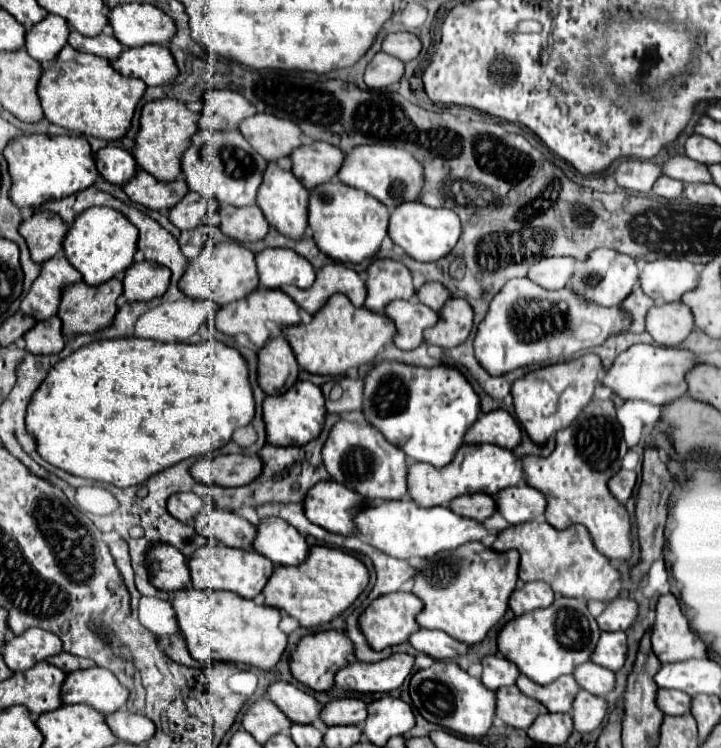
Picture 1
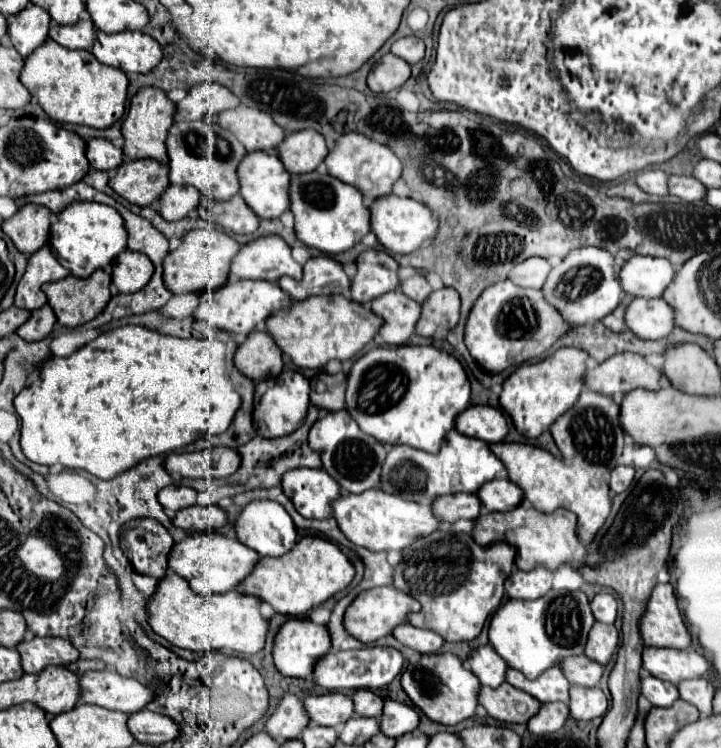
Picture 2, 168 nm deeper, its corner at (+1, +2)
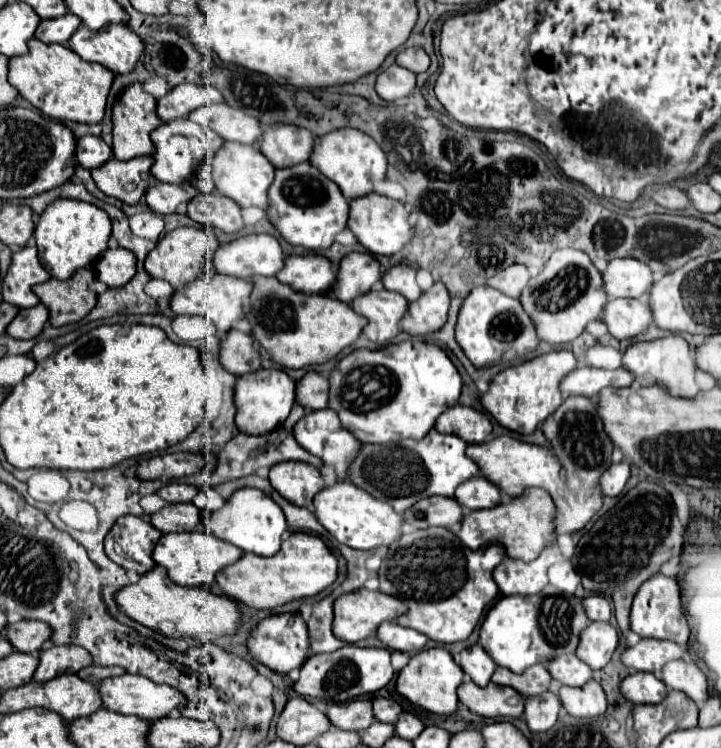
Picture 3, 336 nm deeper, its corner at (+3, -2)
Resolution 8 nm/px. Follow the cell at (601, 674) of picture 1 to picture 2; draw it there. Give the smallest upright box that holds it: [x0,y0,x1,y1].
[560,655,604,687]

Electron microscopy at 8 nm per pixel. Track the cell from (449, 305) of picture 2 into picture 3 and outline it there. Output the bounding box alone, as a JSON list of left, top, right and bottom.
[402,281,450,335]

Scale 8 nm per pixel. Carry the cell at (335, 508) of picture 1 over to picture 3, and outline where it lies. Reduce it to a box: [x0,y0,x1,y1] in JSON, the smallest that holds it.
[268,461,324,507]

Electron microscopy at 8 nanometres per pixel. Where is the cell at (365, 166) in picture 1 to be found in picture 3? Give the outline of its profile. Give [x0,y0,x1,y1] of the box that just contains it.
[310,127,388,201]

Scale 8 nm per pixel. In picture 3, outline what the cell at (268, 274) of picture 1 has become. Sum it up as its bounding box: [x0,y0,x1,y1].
[208,235,284,277]

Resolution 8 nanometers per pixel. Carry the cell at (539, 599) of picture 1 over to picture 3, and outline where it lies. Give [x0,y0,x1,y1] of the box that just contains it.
[494,543,560,595]

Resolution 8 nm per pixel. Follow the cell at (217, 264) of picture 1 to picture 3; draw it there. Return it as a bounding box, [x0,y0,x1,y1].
[144,227,218,289]

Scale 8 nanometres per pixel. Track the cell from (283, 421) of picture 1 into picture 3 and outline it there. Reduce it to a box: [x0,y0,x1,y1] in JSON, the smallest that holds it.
[234,369,296,435]

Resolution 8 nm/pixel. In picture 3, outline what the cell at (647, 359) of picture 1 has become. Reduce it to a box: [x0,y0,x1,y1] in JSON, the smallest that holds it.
[560,367,632,399]

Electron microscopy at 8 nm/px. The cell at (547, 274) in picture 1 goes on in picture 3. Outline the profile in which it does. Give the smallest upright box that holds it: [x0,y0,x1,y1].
[486,265,530,297]

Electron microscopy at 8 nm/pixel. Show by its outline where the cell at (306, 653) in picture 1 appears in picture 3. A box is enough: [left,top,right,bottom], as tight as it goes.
[248,613,310,673]

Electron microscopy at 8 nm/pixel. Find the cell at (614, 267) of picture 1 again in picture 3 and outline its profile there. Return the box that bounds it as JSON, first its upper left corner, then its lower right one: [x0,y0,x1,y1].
[520,249,608,345]

